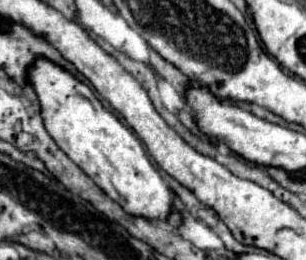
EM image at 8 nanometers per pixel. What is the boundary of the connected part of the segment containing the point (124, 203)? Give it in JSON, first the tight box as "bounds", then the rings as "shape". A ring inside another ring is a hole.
{"bounds":[29,59,173,221],"shape":[[[39,59],[29,69],[29,83],[41,101],[45,127],[59,149],[77,163],[97,187],[101,187],[125,213],[133,217],[167,221],[173,211],[173,191],[149,161],[139,137],[107,111],[95,93],[69,71]]]}

